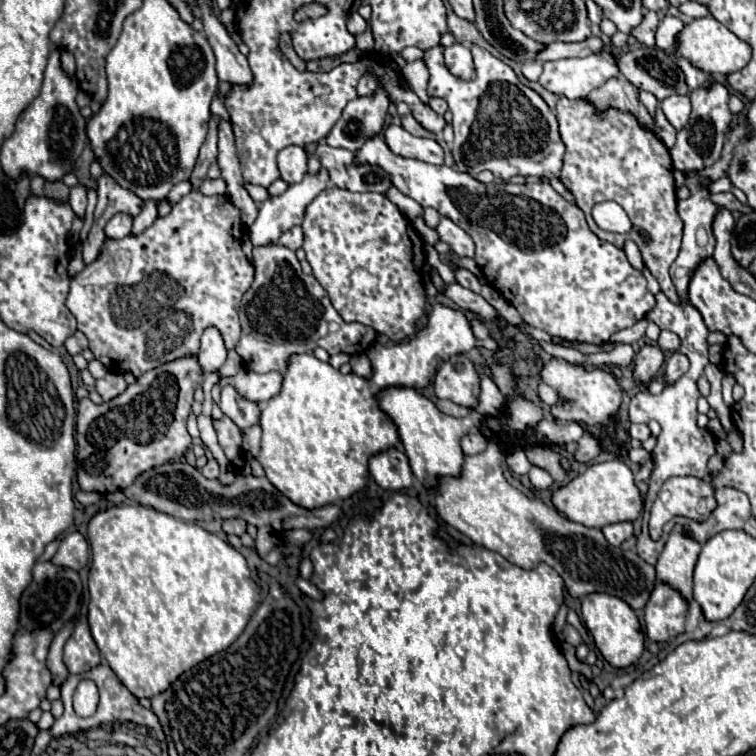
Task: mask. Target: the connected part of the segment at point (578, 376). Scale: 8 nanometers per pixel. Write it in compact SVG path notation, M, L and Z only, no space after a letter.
M551 357L541 367L541 379L549 387L553 387L557 391L557 395L563 399L561 405L551 407L551 413L553 413L553 417L557 421L577 421L577 423L587 425L587 427L613 425L615 441L627 443L629 435L621 427L621 419L619 419L619 407L621 407L621 401L623 401L623 391L621 391L619 383L615 381L615 377L609 371L603 371L603 369L587 371L581 365L573 365L569 361L565 361L565 359Z

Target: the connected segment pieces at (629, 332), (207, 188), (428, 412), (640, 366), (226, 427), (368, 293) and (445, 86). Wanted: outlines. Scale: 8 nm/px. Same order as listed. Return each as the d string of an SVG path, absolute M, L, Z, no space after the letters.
M643 317L641 321L637 321L637 325L613 333L613 337L609 337L609 341L605 341L605 343L615 343L615 345L619 345L619 343L635 343L635 341L643 339L643 335L645 335L643 331L645 331L647 323L649 323L649 319Z
M205 179L199 187L203 195L223 195L225 193L225 181L223 179Z
M397 387L397 389L385 389L379 393L379 405L381 409L395 421L399 427L401 443L405 445L405 453L409 457L409 463L413 467L413 473L417 481L423 487L437 487L441 477L459 477L463 469L463 451L459 441L467 433L479 433L483 415L477 411L469 411L465 417L451 417L441 413L435 403L431 403L427 397L423 397L419 391L409 387Z
M643 345L635 355L635 379L641 385L647 385L663 367L663 361L665 361L665 355L659 347Z
M225 415L221 419L213 419L213 427L217 431L219 445L225 453L225 457L233 463L233 459L243 455L243 449L241 449L241 435L243 433L241 433L241 429Z
M327 187L307 207L303 233L303 249L313 269L313 277L327 291L333 307L347 323L363 323L377 333L385 333L391 341L403 341L417 331L417 321L425 315L427 295L421 281L421 269L425 265L425 245L421 239L421 259L417 259L415 241L411 239L411 223L381 193L353 193L347 189Z
M443 45L427 49L423 61L429 69L427 93L431 97L443 97L453 113L453 157L459 171L475 177L483 169L489 169L501 181L509 181L515 175L559 177L565 143L561 141L557 119L547 103L535 91L525 87L505 61L473 45L473 61L477 69L473 81L463 81L449 73L443 63Z

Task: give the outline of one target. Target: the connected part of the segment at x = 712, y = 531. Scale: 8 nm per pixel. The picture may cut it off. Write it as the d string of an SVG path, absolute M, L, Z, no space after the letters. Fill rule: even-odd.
M723 487L715 491L715 497L717 497L719 507L711 513L707 521L703 523L685 521L683 533L699 541L701 545L723 529L743 529L745 521L751 517L749 499L739 489Z

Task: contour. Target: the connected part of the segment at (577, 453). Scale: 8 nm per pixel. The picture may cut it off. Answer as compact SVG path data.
M583 435L583 437L577 441L577 449L573 451L573 457L575 457L575 461L587 463L587 461L595 459L599 453L601 453L599 439L595 439L593 435Z

